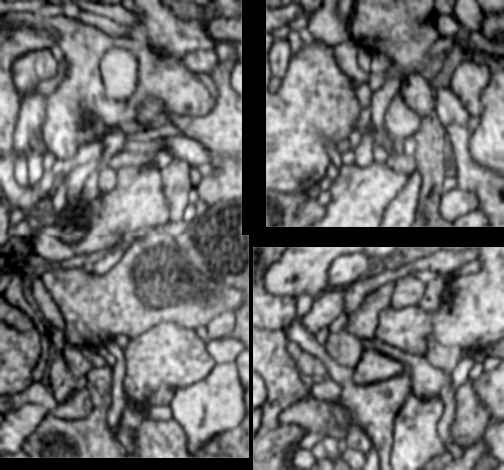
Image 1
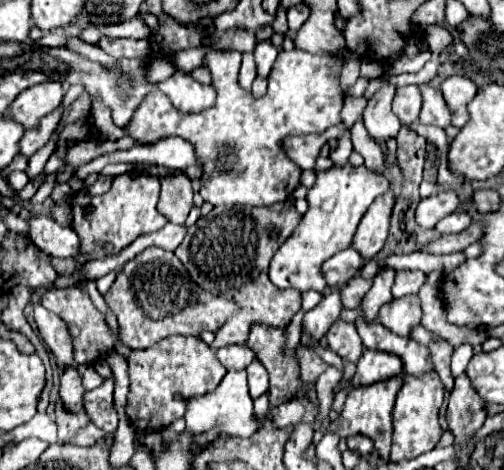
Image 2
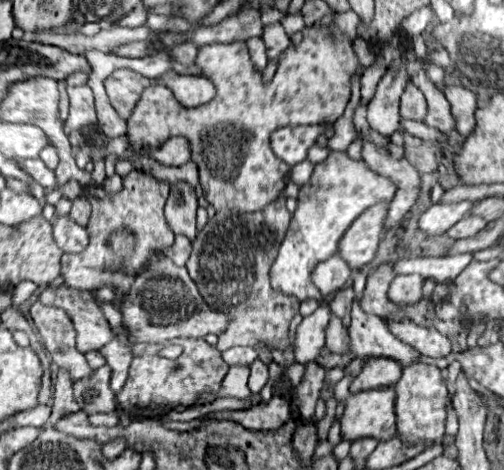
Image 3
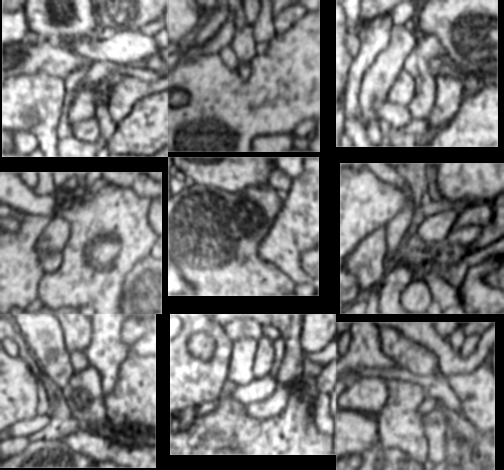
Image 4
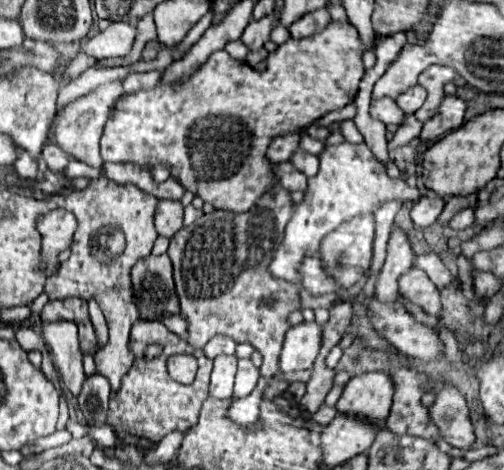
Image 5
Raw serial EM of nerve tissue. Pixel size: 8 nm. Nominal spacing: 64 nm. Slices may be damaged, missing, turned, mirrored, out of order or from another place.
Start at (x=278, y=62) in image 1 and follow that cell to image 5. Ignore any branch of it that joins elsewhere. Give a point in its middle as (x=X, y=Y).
(x=258, y=33)

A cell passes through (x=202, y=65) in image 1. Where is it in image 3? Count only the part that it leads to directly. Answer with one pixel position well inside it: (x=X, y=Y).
(x=185, y=53)

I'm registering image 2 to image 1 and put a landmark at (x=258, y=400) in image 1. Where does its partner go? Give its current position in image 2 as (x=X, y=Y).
(x=262, y=393)

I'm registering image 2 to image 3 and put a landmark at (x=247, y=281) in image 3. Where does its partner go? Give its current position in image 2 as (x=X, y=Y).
(x=243, y=269)

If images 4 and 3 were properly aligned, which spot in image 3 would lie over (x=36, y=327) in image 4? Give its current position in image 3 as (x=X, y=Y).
(x=49, y=322)

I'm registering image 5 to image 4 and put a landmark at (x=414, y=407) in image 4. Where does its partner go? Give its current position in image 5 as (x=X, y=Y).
(x=429, y=394)

